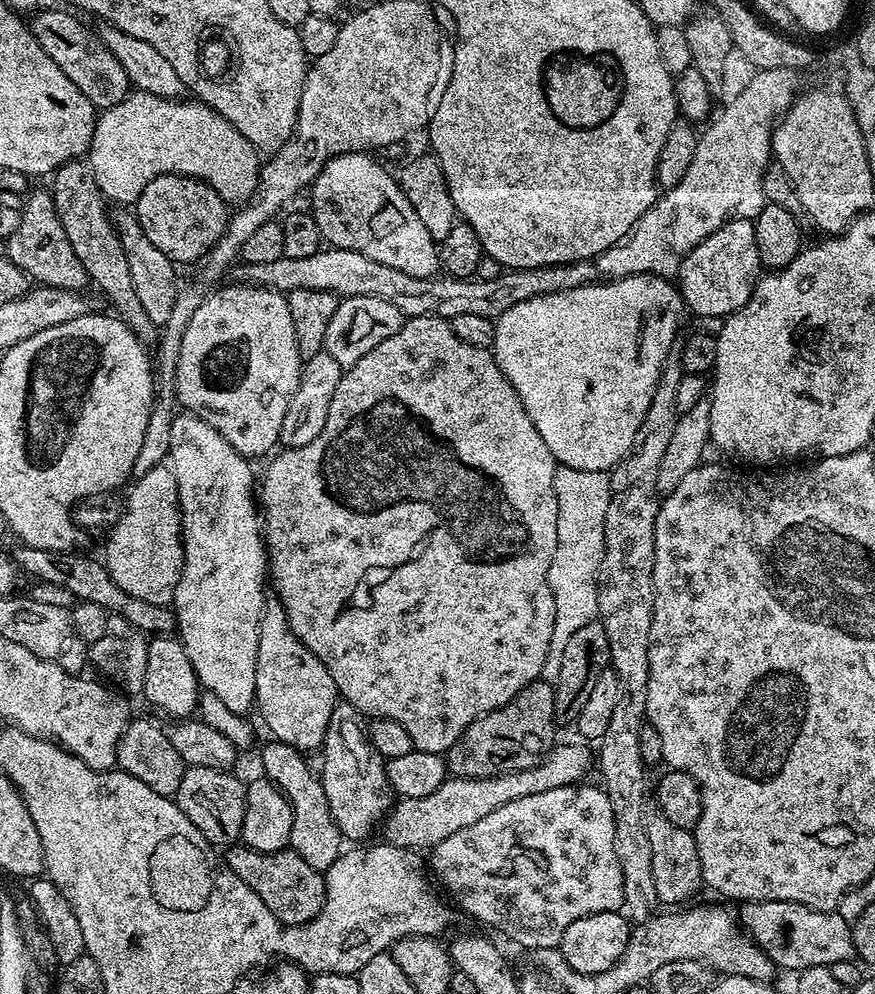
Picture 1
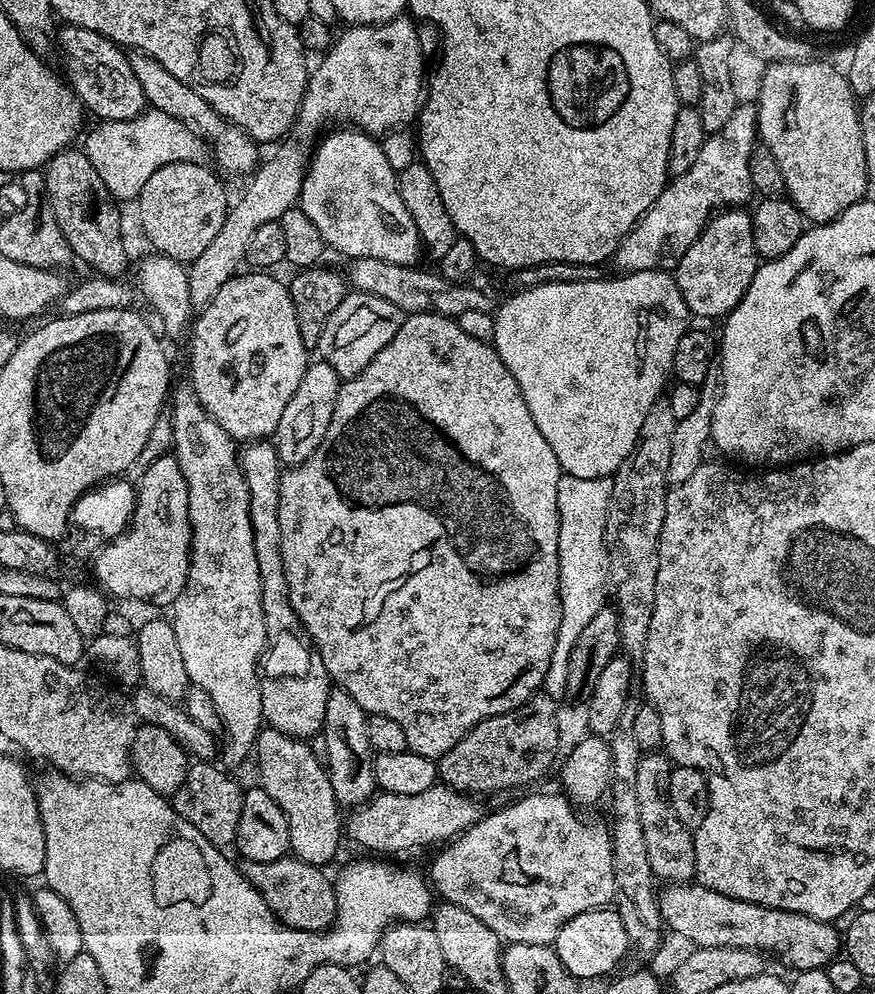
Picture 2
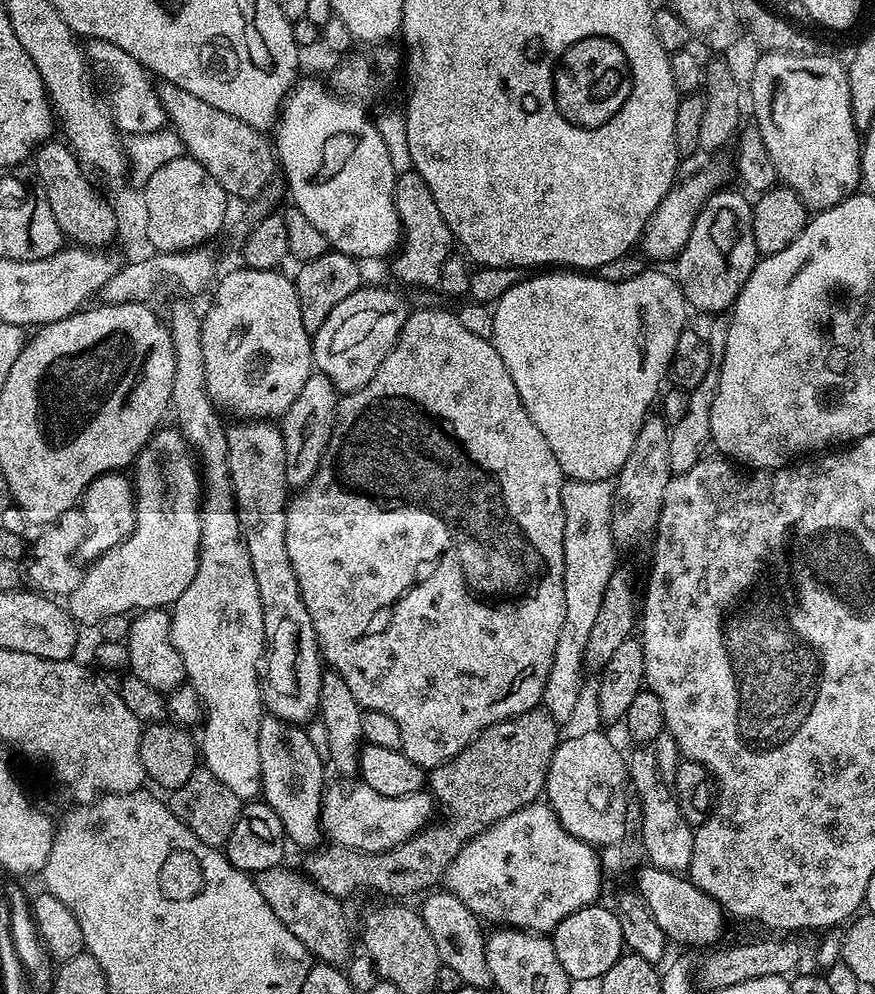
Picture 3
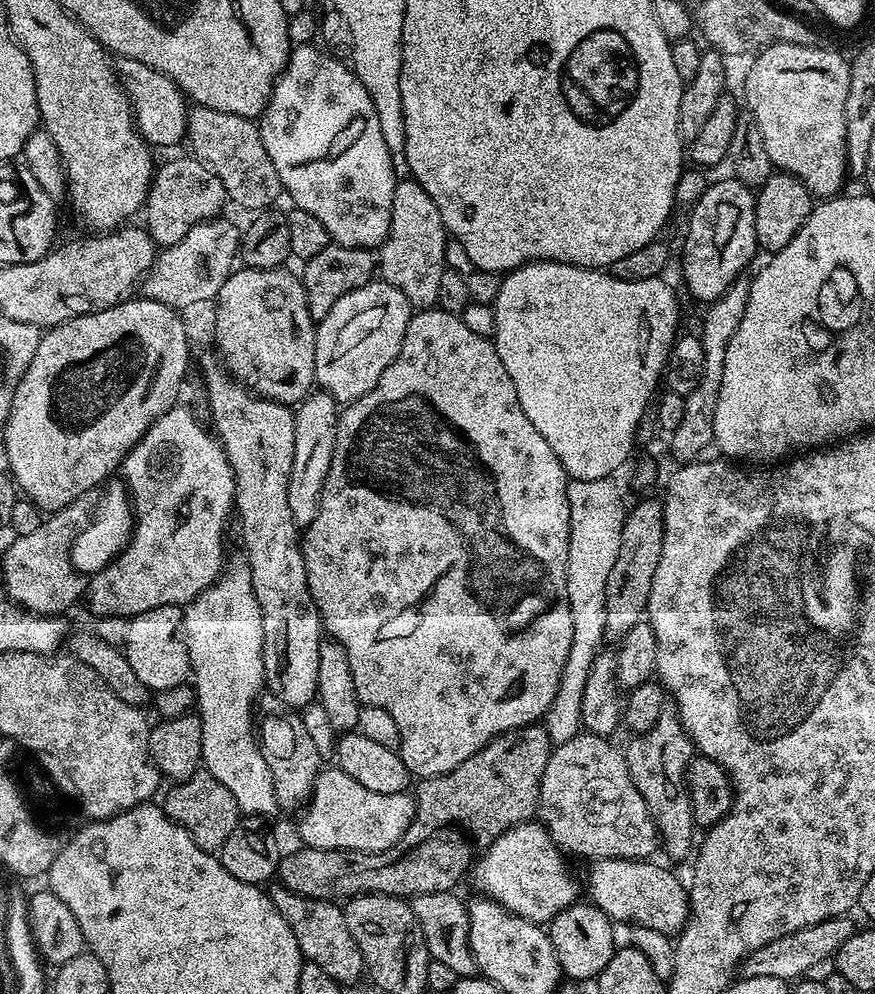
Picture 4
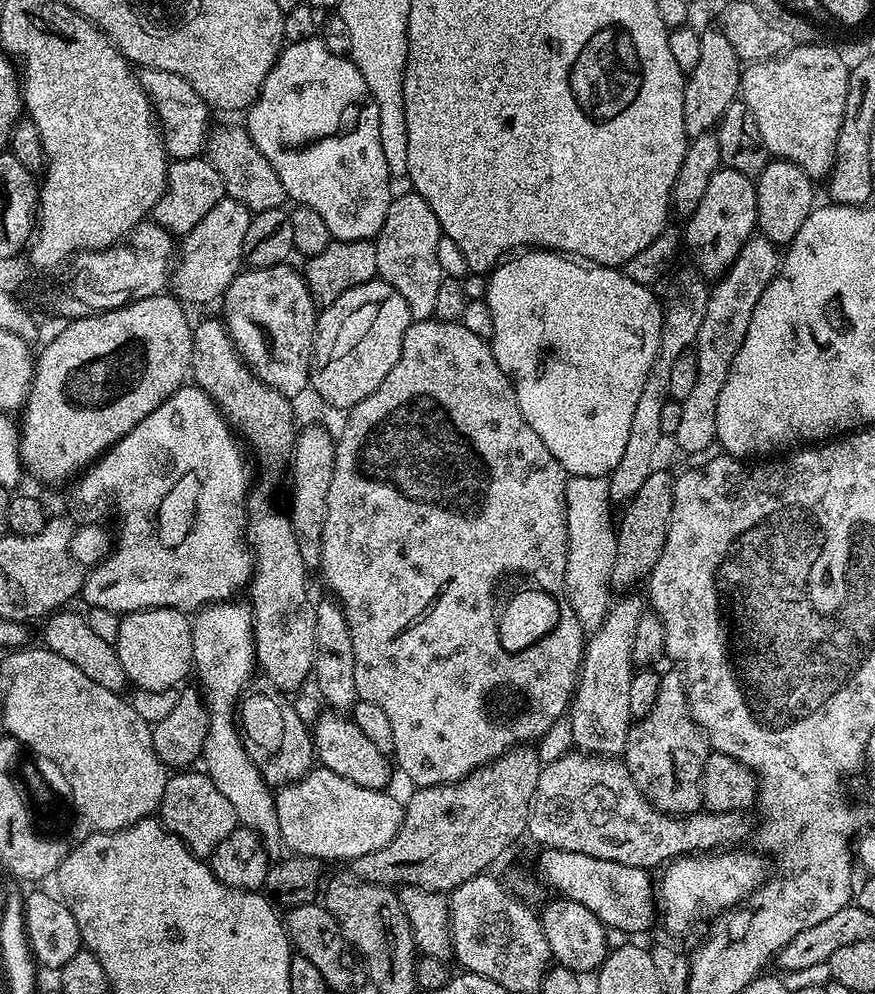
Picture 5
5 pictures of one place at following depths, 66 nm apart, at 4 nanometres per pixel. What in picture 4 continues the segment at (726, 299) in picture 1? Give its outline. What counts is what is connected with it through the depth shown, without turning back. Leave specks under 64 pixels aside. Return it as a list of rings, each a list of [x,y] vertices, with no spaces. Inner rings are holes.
[[[735,178],[712,184],[696,200],[688,216],[688,233],[684,236],[684,284],[696,300],[717,300],[735,280],[745,275],[744,267],[758,252],[753,189]]]

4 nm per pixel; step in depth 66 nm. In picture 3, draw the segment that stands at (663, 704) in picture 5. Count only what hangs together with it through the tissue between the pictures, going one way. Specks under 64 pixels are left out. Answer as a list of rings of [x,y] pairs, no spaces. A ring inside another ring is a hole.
[[[665,730],[650,742],[631,749],[627,757],[628,779],[634,789],[634,796],[640,799],[640,840],[644,843],[647,863],[658,870],[687,873],[690,858],[694,858],[694,828],[682,818],[682,810],[672,789],[674,774],[682,759],[672,735]]]

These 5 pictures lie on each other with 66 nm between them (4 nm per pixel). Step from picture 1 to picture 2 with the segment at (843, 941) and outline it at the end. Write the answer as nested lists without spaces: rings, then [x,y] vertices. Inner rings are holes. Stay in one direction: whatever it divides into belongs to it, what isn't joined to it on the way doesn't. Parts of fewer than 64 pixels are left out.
[[[695,882],[667,885],[658,899],[663,927],[677,932],[697,948],[755,948],[769,957],[777,956],[796,972],[827,969],[830,961],[842,952],[841,929],[836,929],[837,925],[827,920],[742,902]]]

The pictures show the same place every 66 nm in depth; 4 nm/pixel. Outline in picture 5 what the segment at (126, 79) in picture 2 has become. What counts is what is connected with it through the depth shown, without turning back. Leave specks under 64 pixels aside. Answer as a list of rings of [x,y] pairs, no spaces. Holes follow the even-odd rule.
[[[145,68],[139,73],[140,85],[144,93],[152,101],[158,121],[158,127],[164,138],[164,148],[172,160],[195,160],[205,151],[208,143],[208,103],[200,97],[198,90],[186,82],[186,78],[178,78],[178,74],[170,74],[166,70]]]

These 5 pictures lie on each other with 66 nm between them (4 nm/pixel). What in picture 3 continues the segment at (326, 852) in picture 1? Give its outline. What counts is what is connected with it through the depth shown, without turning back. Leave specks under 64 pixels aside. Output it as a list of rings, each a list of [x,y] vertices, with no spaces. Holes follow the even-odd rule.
[[[265,718],[260,723],[258,754],[262,758],[262,799],[272,807],[274,814],[278,814],[278,818],[282,818],[285,837],[300,848],[308,848],[304,850],[319,849],[322,844],[320,811],[326,787],[325,757],[318,754],[301,725],[275,718]]]

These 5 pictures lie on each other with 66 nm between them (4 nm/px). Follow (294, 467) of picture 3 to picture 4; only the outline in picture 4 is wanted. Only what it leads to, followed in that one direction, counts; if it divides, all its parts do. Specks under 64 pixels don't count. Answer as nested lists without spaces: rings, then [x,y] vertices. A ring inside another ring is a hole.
[[[313,390],[300,401],[294,412],[294,466],[290,474],[290,514],[297,526],[312,524],[316,510],[320,505],[320,495],[326,482],[326,474],[330,474],[330,462],[334,458],[334,442],[336,441],[336,421],[338,405],[330,393],[323,390]]]

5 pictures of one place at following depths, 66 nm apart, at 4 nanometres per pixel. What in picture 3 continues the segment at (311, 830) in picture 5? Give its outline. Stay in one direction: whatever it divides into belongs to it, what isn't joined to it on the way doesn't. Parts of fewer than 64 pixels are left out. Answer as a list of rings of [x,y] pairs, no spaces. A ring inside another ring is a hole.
[[[362,782],[340,783],[344,784],[329,783],[325,787],[320,827],[331,843],[341,844],[343,848],[385,852],[416,836],[433,819],[434,801],[427,791],[406,794],[402,798],[386,798],[386,794],[378,794],[378,790],[370,790],[370,786]]]

